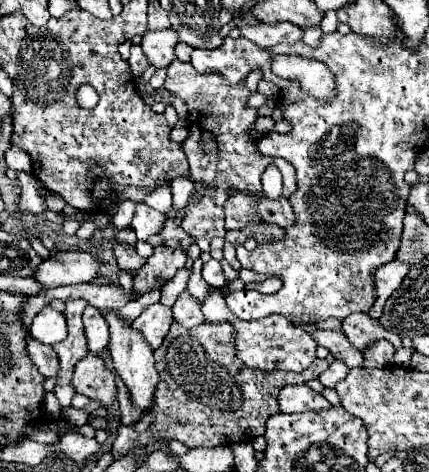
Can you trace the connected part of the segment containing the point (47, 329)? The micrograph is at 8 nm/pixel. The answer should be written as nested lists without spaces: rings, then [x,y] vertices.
[[[46,305],[30,325],[30,335],[46,345],[54,345],[66,339],[66,317],[52,305]]]

